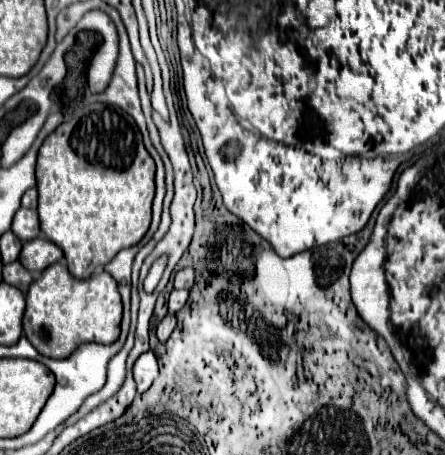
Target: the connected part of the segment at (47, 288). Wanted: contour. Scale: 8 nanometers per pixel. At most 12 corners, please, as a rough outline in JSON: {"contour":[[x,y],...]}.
{"contour":[[48,266],[24,334],[48,358],[120,336],[116,280]]}

